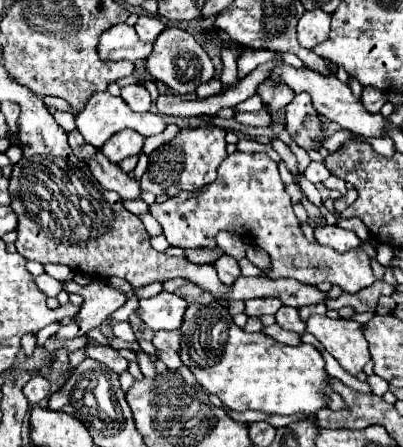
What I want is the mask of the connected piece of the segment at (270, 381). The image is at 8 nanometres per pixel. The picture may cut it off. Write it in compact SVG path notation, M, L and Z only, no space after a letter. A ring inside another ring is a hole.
M213 302L211 308L191 304L183 318L181 360L197 378L197 382L237 412L259 410L265 414L319 412L321 408L341 410L343 398L329 386L323 354L311 346L287 346L265 338L265 334L247 334L237 328L231 314Z

